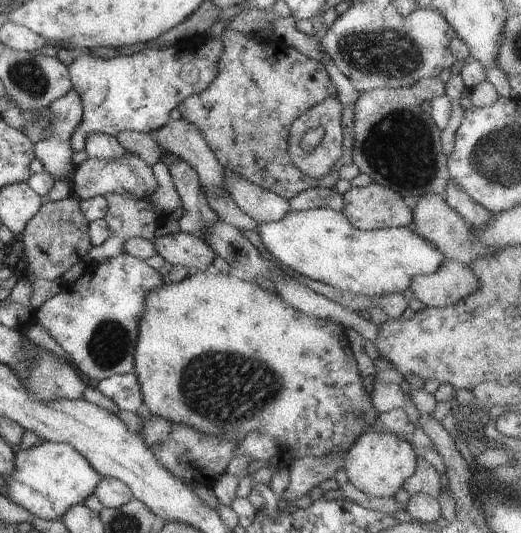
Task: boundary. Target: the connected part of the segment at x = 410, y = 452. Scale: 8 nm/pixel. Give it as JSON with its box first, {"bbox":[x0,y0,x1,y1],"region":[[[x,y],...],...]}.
{"bbox":[341,429,417,498],"region":[[[370,429],[357,436],[351,448],[344,453],[341,468],[356,490],[371,498],[393,498],[405,479],[415,471],[417,453],[409,440],[399,439],[391,432]]]}

